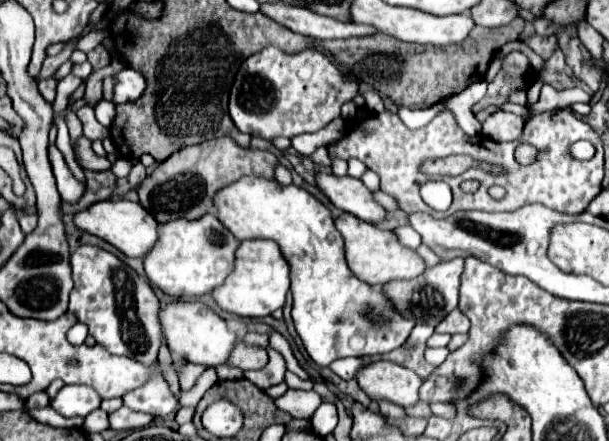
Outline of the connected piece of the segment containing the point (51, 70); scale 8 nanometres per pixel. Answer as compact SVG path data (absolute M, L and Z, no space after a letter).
M73 38L73 40L69 40L67 44L65 44L65 48L57 54L57 56L51 56L51 58L45 58L45 62L43 62L43 68L41 68L41 78L51 78L55 72L57 72L57 68L63 64L63 62L67 62L69 60L69 56L71 56L71 52L75 50L75 42L77 42L79 38Z

